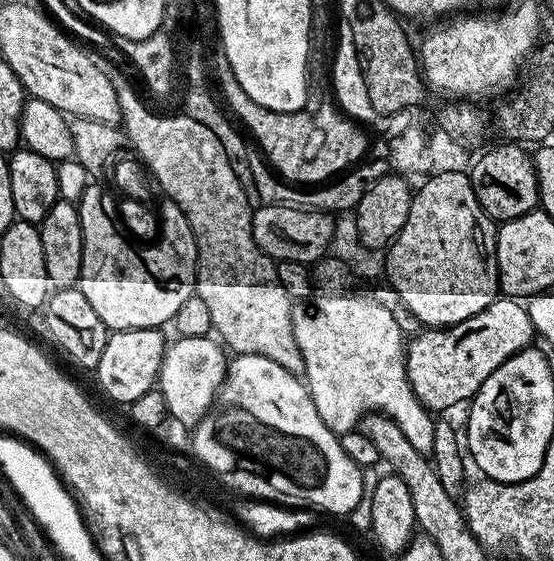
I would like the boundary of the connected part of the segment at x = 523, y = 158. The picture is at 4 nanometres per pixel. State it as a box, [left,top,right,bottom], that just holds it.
[471,144,538,220]

